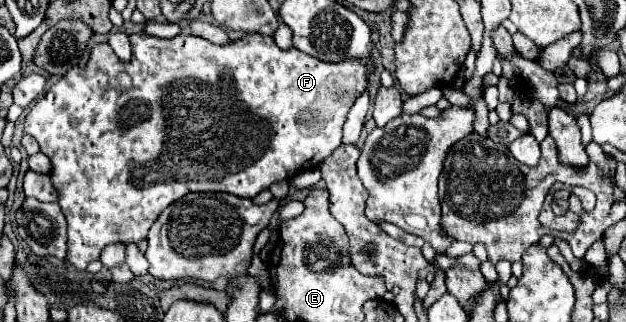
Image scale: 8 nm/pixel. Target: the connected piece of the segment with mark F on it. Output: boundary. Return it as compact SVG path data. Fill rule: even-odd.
M146 33L130 35L132 43L132 59L128 63L122 63L108 43L94 45L90 51L90 59L84 67L72 67L64 77L60 77L46 93L44 97L30 109L24 121L24 133L32 135L40 151L50 157L52 171L50 179L58 193L58 205L62 207L66 221L68 221L68 255L66 261L74 265L78 271L86 271L86 267L100 259L100 253L110 243L140 243L148 237L148 231L152 223L158 219L158 215L178 201L180 197L192 193L192 191L226 191L238 197L254 197L260 191L268 189L272 183L292 179L294 175L318 167L332 151L342 143L342 127L346 123L348 111L354 105L354 101L366 91L370 83L370 75L374 73L372 59L350 59L340 63L326 63L320 59L314 59L310 55L304 55L298 49L282 51L272 37L268 35L244 35L244 39L238 39L228 45L214 45L210 41L204 41L202 37L194 37L188 33L180 33L172 39L158 39L150 37Z

